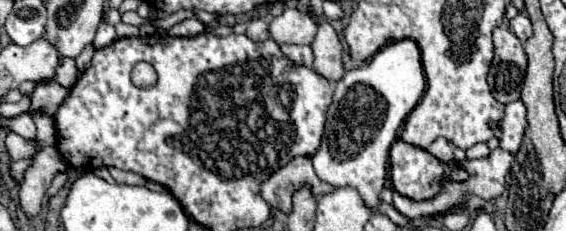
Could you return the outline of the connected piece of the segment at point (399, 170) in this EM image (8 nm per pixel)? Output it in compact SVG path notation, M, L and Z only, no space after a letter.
M402 139L392 143L390 149L390 179L394 189L414 201L422 201L422 199L430 199L440 191L440 183L444 181L444 177L452 177L452 179L460 179L464 181L468 177L468 173L464 169L458 169L454 165L446 165L442 161L438 161L434 155L430 155L428 151L408 145Z

